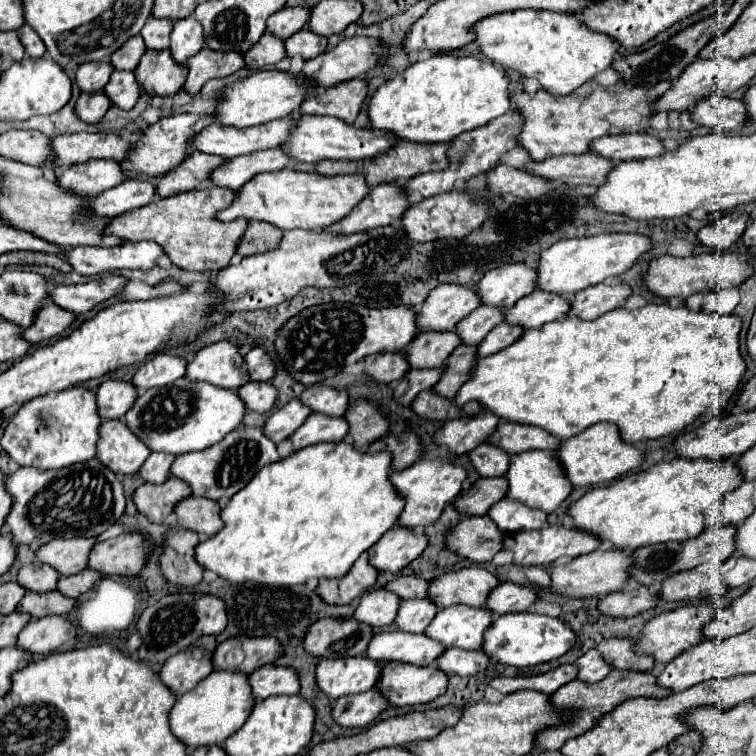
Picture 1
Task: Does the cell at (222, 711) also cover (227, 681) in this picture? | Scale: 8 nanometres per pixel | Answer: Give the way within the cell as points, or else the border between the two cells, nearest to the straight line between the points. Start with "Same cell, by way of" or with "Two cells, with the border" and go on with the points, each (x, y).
Same cell, by way of (220, 696)

